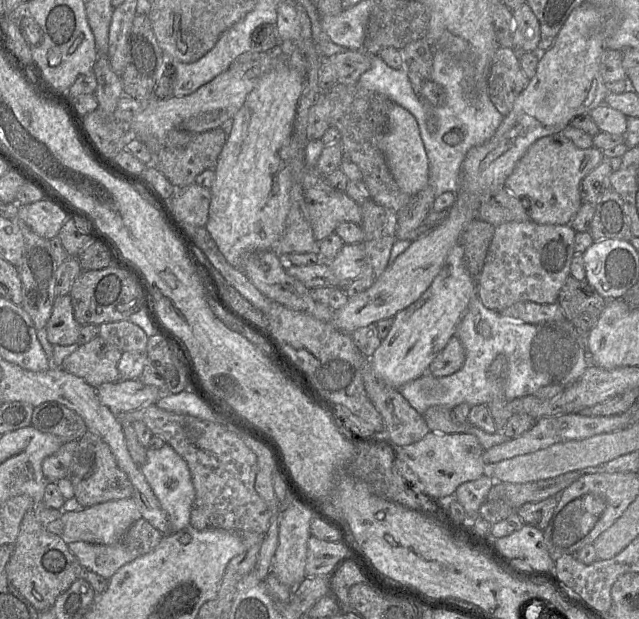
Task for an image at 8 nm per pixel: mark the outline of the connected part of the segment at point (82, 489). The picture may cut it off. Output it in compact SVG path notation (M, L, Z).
M90 430L80 437L74 452L67 478L71 481L78 503L87 508L96 504L126 499L133 496L133 486L119 468L109 445Z

